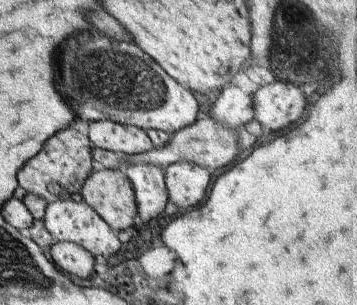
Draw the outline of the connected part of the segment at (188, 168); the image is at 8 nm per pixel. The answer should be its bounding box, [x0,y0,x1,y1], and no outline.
[164,163,214,210]

